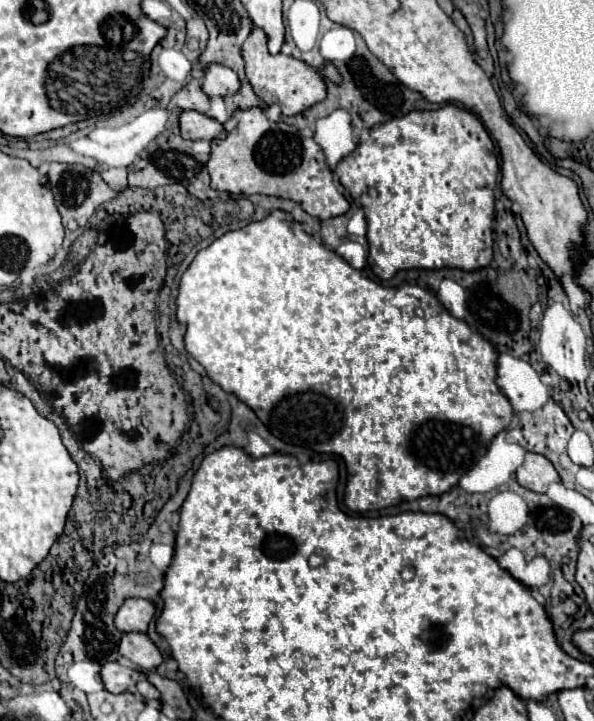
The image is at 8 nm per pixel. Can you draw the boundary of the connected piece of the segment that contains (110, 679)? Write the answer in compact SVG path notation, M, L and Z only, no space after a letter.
M117 661L113 663L105 663L101 667L101 679L107 691L111 693L123 693L123 691L131 691L135 689L135 683L139 681L141 673L133 667L121 665Z

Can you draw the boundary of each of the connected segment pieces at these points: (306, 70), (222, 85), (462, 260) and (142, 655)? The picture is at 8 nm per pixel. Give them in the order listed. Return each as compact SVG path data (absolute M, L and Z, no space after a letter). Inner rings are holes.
M253 27L251 35L247 37L247 41L241 47L241 55L245 59L245 73L247 79L255 91L255 95L259 99L263 99L267 105L277 103L283 111L283 115L299 115L303 111L307 111L309 107L313 107L315 103L325 99L327 87L325 87L325 79L309 65L305 65L303 61L295 59L295 57L287 57L287 55L271 55L267 51L267 37L263 33L263 29Z
M211 63L205 69L203 79L203 91L209 97L227 97L239 91L239 77L229 67L223 67L219 63Z
M445 105L437 111L411 111L405 117L399 119L391 119L387 123L381 123L377 127L373 127L369 131L369 139L361 145L357 145L357 149L347 155L347 159L339 161L335 173L341 181L341 185L349 191L349 195L361 203L363 211L365 211L365 219L367 219L367 241L369 241L369 267L371 271L379 277L379 279L391 279L397 271L401 269L463 269L463 271L477 271L479 267L487 267L487 263L491 263L493 259L493 217L495 217L495 209L493 209L493 189L497 183L497 171L499 171L499 161L495 155L495 145L489 137L489 133L485 131L485 127L481 125L481 121L465 111L465 109L457 109L455 105ZM375 187L379 191L379 197L373 199L369 197L369 189Z
M123 633L119 641L119 653L143 669L155 669L163 661L159 649L145 633Z

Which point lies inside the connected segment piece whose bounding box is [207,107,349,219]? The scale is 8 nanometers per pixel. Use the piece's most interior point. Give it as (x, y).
(256, 156)

